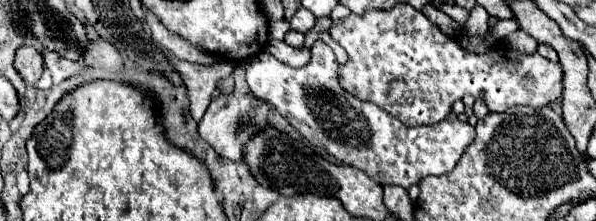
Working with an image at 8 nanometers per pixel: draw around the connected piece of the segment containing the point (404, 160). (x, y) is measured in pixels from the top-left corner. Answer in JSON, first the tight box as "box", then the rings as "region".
{"box":[243,41,475,189],"region":[[[323,41],[313,45],[311,61],[301,69],[281,63],[269,51],[253,55],[243,63],[243,69],[255,97],[275,105],[275,109],[313,145],[325,149],[337,161],[361,169],[379,185],[401,185],[409,189],[427,175],[449,173],[465,147],[475,139],[475,129],[459,119],[445,119],[431,127],[407,127],[381,107],[345,93],[335,79],[339,71],[335,53]]]}

